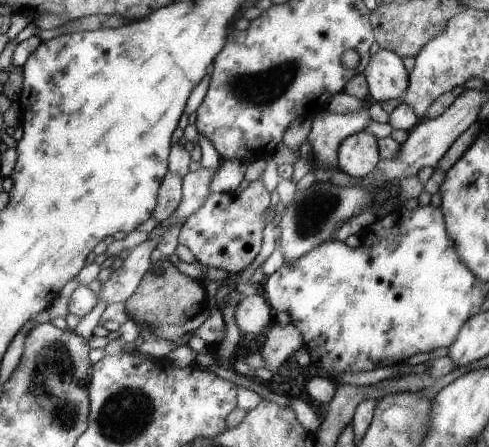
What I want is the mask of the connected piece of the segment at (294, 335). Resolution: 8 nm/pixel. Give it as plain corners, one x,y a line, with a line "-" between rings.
276,321
272,323
264,335
266,340
262,347
261,356
265,361
265,368
275,375
278,367
302,347
303,337
292,322
289,325
279,325

